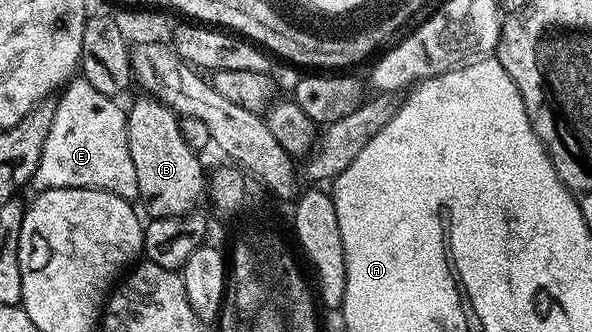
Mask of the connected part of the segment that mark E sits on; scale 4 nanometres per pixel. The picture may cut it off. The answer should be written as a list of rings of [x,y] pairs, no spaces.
[[[82,77],[71,80],[59,92],[54,109],[54,121],[50,121],[50,133],[46,133],[42,145],[42,157],[38,157],[38,169],[34,169],[31,186],[37,192],[63,187],[93,187],[99,191],[109,191],[129,201],[140,194],[138,173],[134,173],[134,161],[128,148],[128,116],[125,108],[119,107],[110,95],[98,93],[90,81]]]

